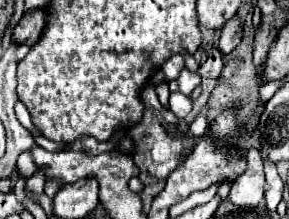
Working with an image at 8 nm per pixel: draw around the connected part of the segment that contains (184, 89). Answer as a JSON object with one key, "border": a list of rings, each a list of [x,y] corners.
{"border":[[[185,67],[176,81],[179,85],[179,91],[190,98],[194,88],[201,84],[201,80],[202,78],[199,74],[190,72]]]}

